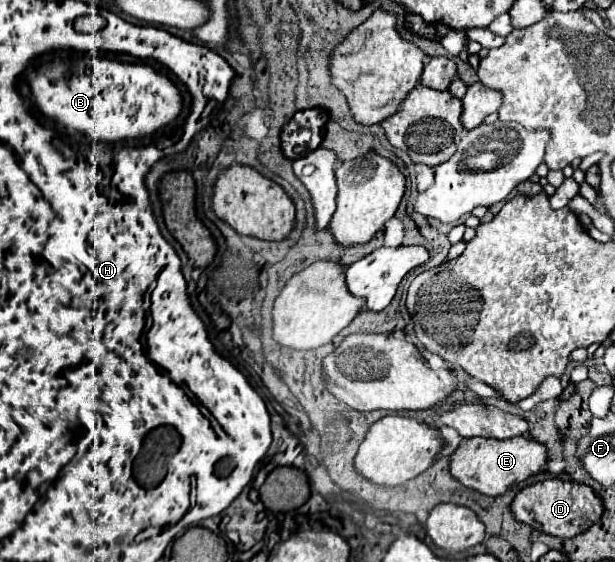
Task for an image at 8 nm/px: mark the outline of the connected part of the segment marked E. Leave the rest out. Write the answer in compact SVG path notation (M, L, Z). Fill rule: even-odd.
M472 437L462 439L456 451L450 455L450 475L458 479L464 487L476 489L482 495L504 495L516 483L526 481L536 475L538 469L546 463L546 447L536 443L530 437L512 437L512 439L486 439Z

